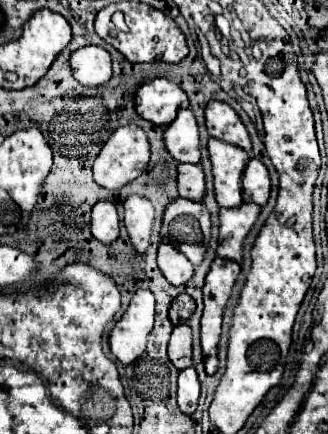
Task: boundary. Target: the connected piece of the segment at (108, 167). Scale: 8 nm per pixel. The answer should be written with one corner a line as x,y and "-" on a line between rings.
129,123
119,127
109,139
107,143
101,147
99,155
95,157
93,163
93,179
105,187
105,189
121,189
125,187
129,181
137,179
137,175
141,175
141,171
145,169
145,163
149,163
149,141
147,135
141,127

